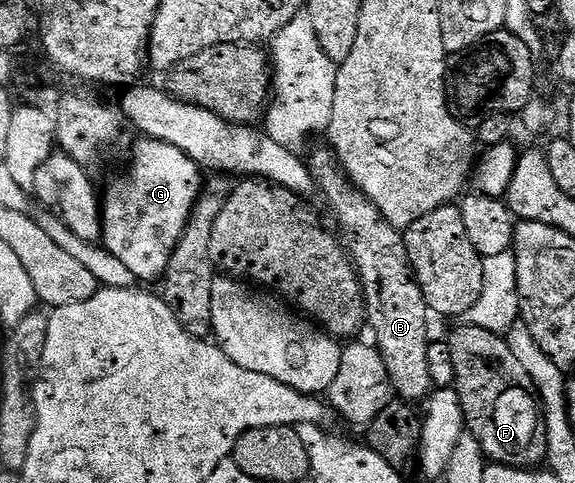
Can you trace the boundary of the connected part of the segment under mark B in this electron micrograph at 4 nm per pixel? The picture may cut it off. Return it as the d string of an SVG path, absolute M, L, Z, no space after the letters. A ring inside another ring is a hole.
M324 148L318 149L312 157L307 157L306 163L311 179L316 179L316 184L340 227L339 239L360 277L360 287L364 289L366 324L369 329L372 327L372 332L376 335L374 344L384 359L391 391L395 395L397 392L400 395L397 397L404 402L427 401L434 388L428 361L430 305L424 301L420 285L412 274L404 237L349 182L341 169L340 161L336 159L336 153Z

